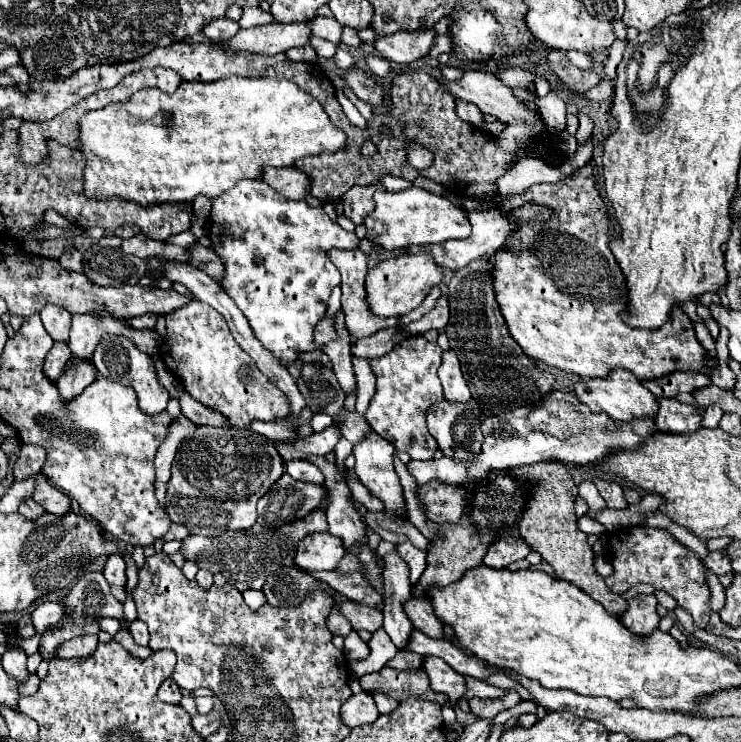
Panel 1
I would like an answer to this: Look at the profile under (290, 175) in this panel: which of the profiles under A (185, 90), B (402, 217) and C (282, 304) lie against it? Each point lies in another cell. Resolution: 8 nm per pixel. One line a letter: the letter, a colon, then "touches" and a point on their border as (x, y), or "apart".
A: touches (274, 166)
B: apart
C: touches (279, 193)

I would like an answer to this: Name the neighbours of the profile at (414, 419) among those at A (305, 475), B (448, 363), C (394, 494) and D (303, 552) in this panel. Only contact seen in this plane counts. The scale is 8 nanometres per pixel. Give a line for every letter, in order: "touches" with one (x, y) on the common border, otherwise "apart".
A: apart
B: touches (438, 376)
C: touches (385, 439)
D: apart

